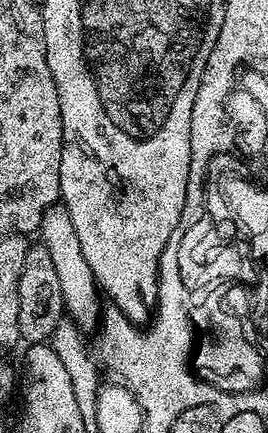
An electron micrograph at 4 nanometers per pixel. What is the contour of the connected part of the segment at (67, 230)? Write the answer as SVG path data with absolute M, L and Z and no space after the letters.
M52 203L43 210L43 218L37 230L37 237L49 251L53 263L57 267L57 279L61 282L61 295L66 316L80 330L94 330L101 321L101 308L99 309L99 297L101 290L89 263L85 263L85 255L81 255L81 239L77 239L77 227L73 227L73 219L69 219L69 211L62 203Z

